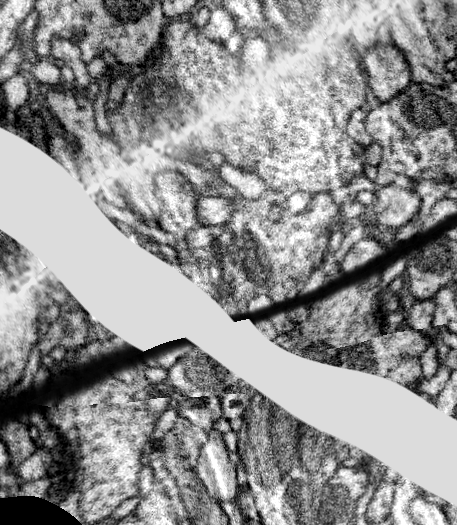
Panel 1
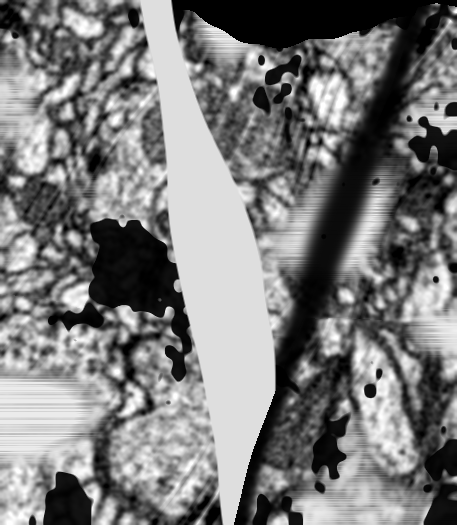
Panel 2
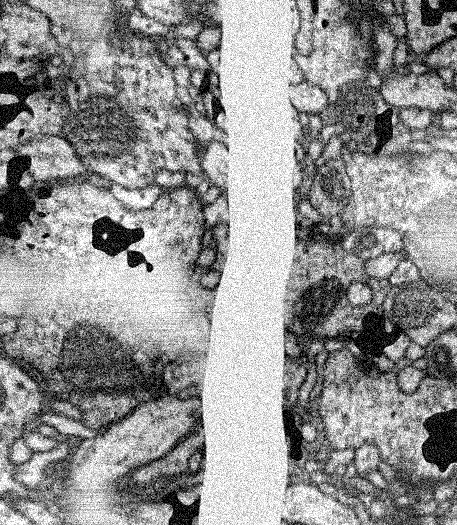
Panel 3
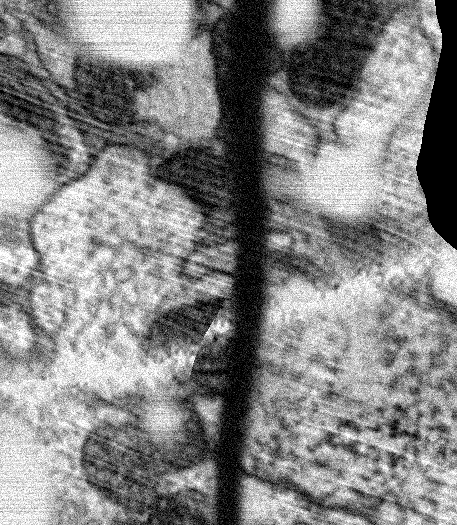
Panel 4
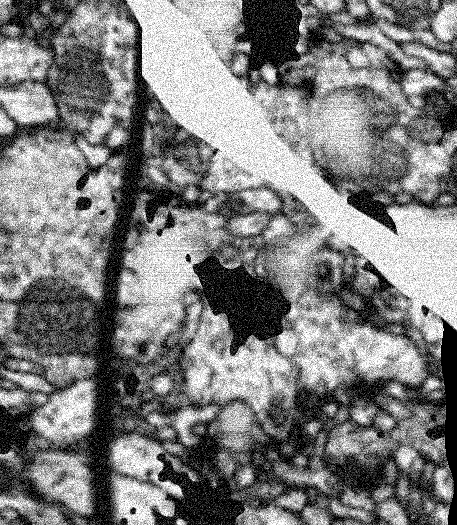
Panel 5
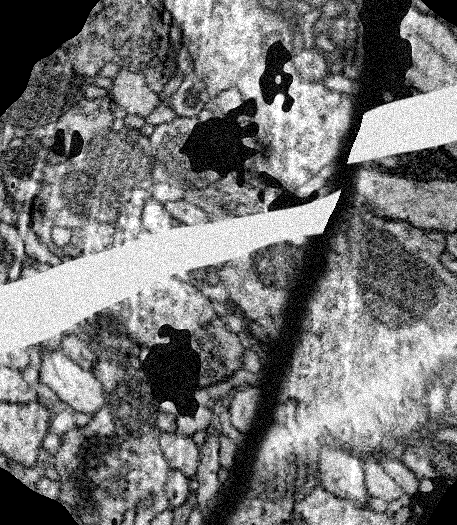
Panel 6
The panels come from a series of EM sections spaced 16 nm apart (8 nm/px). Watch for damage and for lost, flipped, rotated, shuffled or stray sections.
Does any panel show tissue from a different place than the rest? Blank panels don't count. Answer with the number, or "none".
4

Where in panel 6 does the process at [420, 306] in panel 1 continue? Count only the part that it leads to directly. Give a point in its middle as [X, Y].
[83, 353]

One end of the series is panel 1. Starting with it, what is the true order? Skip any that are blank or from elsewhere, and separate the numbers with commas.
1, 3, 2, 5, 6

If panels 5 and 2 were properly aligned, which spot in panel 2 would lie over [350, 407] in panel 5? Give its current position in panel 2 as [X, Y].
[403, 125]

